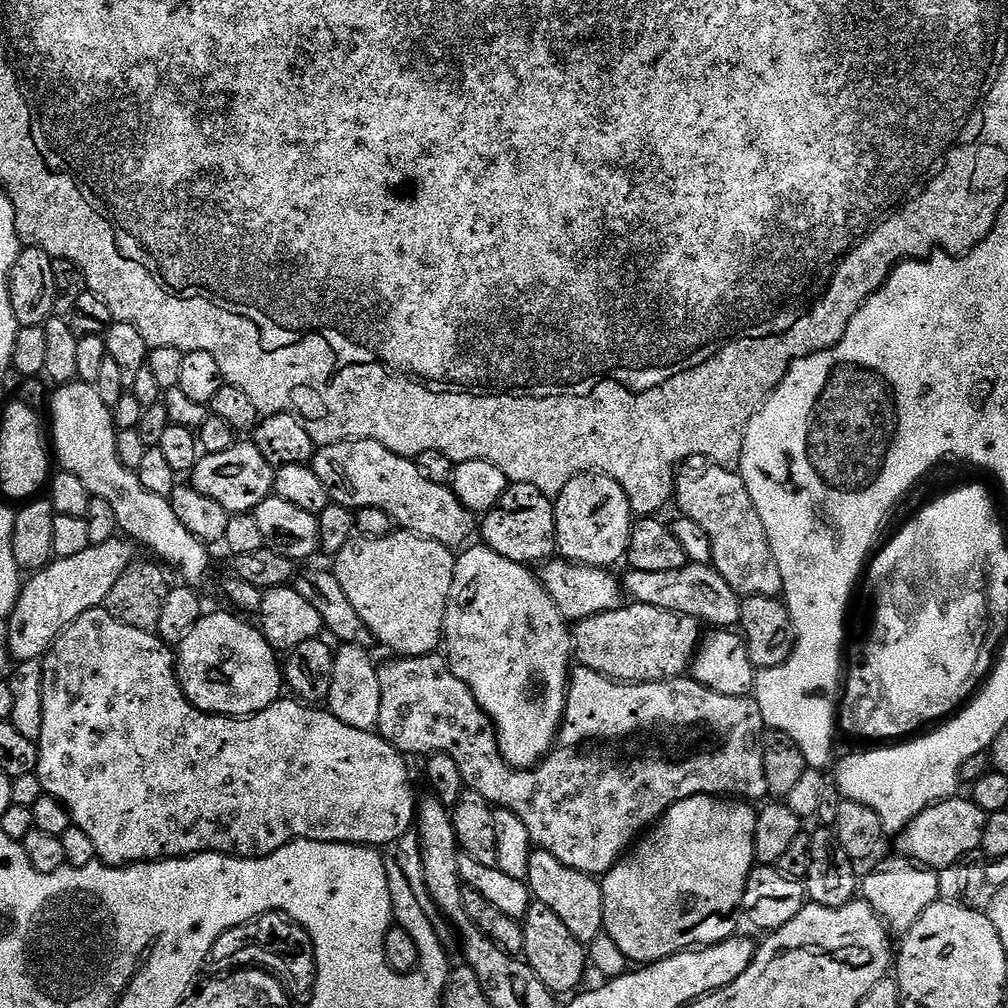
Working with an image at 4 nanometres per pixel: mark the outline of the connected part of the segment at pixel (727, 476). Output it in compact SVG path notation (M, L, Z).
M707 466L701 472L692 472L689 476L677 475L674 480L674 504L680 507L679 515L694 522L706 530L712 547L713 568L734 586L741 596L775 596L784 591L782 574L778 570L778 562L774 562L774 554L770 550L770 542L766 538L766 526L762 526L762 518L758 518L758 510L746 490L746 482L740 477L739 471L730 468Z

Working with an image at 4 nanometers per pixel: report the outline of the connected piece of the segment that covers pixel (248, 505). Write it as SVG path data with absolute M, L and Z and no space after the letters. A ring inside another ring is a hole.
M237 442L230 450L222 450L222 454L201 455L195 470L190 473L190 483L197 492L202 493L206 498L214 498L214 502L218 502L230 514L252 514L266 497L273 495L272 487L275 477L276 469L270 462L266 462L266 458L262 458L262 454L258 454L255 443Z

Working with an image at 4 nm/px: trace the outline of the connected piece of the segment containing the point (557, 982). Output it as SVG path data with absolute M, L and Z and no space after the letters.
M534 902L522 923L524 926L523 959L534 970L534 974L538 974L540 981L554 994L575 993L584 980L584 971L589 971L590 968L586 945L578 938L574 938L574 934L570 934L570 930L562 926L562 918L558 918L558 914L554 914L554 910L550 910L550 906L545 904Z

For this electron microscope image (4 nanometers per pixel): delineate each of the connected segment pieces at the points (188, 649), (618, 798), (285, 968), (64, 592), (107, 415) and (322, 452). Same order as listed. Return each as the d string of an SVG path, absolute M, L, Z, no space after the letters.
M209 611L198 626L190 630L175 653L176 674L194 707L217 716L243 718L266 710L275 700L281 699L285 682L278 653L266 642L259 627L228 612Z
M429 654L426 656L392 658L389 664L381 663L378 668L378 686L382 690L382 706L378 706L376 728L384 741L394 745L401 754L407 754L409 757L420 756L419 758L424 758L433 752L441 752L450 758L454 758L454 762L458 762L458 770L462 770L465 785L471 791L482 794L482 798L486 798L497 809L518 814L518 818L522 818L523 824L526 825L526 830L530 830L530 838L539 851L554 854L554 858L558 858L558 862L562 862L562 866L570 866L587 876L603 877L604 873L610 871L619 862L629 845L641 833L651 829L670 806L674 806L686 798L691 796L723 796L757 802L756 800L761 799L760 801L763 801L768 796L766 770L760 749L766 725L755 699L747 696L723 696L691 678L660 680L656 684L626 684L611 680L608 676L598 674L589 668L573 667L568 681L568 701L564 711L564 722L560 726L560 735L556 737L551 752L535 768L523 770L511 768L506 762L506 758L502 758L492 719L484 715L484 709L478 706L478 702L472 691L466 686L466 682L462 682L462 678L458 678L450 671L447 659L443 655Z
M265 914L248 924L222 933L214 942L210 957L211 967L224 970L263 970L271 972L293 1001L307 1002L312 999L316 985L316 947L310 934L299 924L283 914Z
M117 538L110 542L91 544L82 554L74 554L65 560L56 558L40 572L31 573L23 581L20 597L16 600L14 610L6 618L8 621L8 655L16 662L43 661L53 642L74 623L82 614L101 607L105 598L114 590L114 582L126 574L126 570L137 559L137 549L127 539Z
M61 384L55 391L52 396L50 440L54 445L55 459L56 456L60 459L59 467L74 474L74 478L82 478L82 486L86 486L92 497L110 502L118 518L118 529L129 541L137 545L145 544L154 555L161 556L156 558L169 569L180 568L180 576L184 579L181 581L185 585L200 586L208 576L209 545L194 538L194 534L178 522L178 514L174 514L169 497L150 494L150 490L146 490L146 486L142 486L136 477L135 471L122 466L116 449L118 429L112 419L112 409L102 402L102 398L98 398L95 387L90 384Z
M347 440L325 448L317 447L316 455L312 457L310 466L314 470L314 474L318 474L322 486L326 486L331 503L341 504L353 510L366 506L386 510L386 514L390 514L393 525L399 526L405 532L412 532L416 536L425 536L427 540L433 540L456 550L467 545L471 541L468 539L471 538L472 531L475 528L477 531L477 517L469 512L466 506L462 506L462 502L453 494L449 485L426 482L426 478L422 478L422 474L418 470L415 459L394 454L390 450L386 450L386 446L373 440Z

